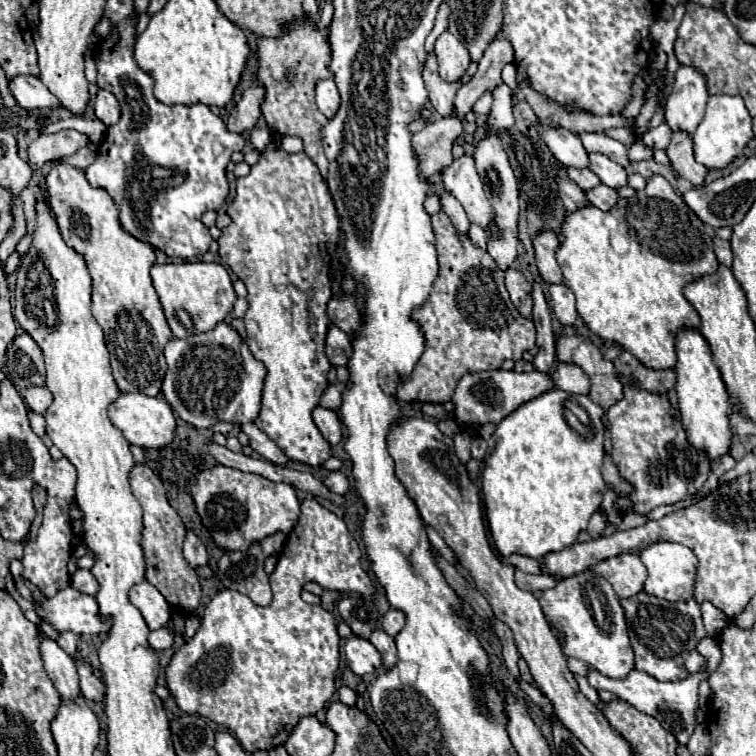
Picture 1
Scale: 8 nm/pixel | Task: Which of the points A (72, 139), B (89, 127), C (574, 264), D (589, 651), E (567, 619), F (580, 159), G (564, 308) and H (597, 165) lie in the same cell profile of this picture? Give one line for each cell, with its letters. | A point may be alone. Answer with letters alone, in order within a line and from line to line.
A
B
C
D E
F
G
H

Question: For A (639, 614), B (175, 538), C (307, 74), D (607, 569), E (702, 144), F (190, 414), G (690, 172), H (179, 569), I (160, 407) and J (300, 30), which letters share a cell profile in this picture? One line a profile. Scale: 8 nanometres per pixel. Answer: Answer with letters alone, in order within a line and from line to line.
A
B H
C J
D
E
F
G
I

